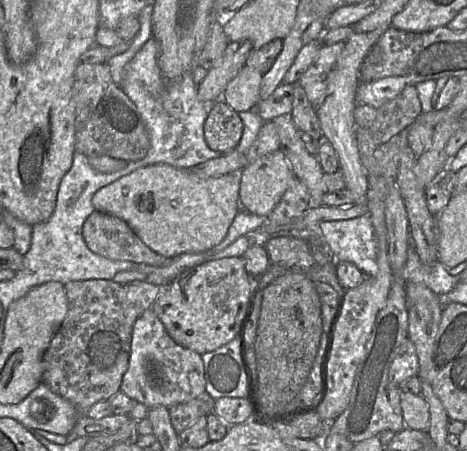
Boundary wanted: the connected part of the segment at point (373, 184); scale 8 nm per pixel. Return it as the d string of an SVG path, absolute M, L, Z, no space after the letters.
M405 131L394 136L389 142L380 145L376 151L376 159L381 169L381 175L369 174L368 176L367 205L377 246L378 272L375 277L371 277L357 288L346 290L342 298L341 316L333 329L332 343L330 344L331 352L327 366L327 393L316 411L326 423L333 422L349 404L357 368L364 354L366 342L371 335L378 312L386 303L390 287L393 283L393 274L388 257L385 197L387 193L387 180L391 178L395 182L400 162L400 153L408 146Z

